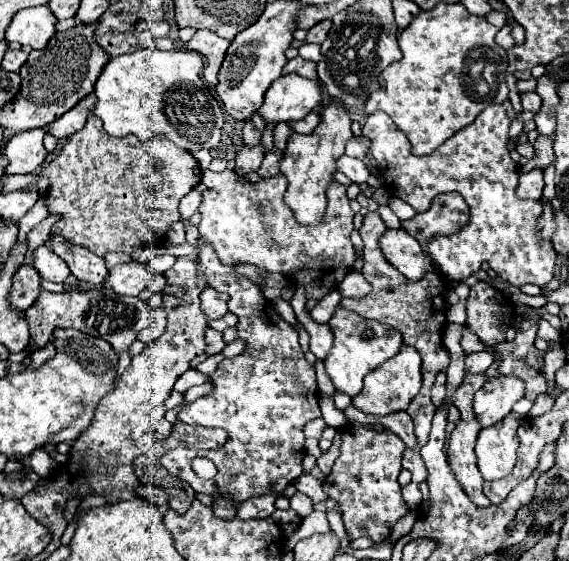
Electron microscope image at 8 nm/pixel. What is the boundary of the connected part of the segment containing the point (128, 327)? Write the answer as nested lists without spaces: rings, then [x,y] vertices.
[[[109,285],[93,287],[93,289],[67,289],[63,293],[49,293],[41,291],[37,301],[25,311],[27,323],[31,329],[31,339],[37,347],[45,347],[51,339],[55,327],[73,327],[93,337],[105,339],[117,353],[123,353],[135,339],[137,333],[149,327],[151,311],[141,301],[141,297],[119,297],[111,293]]]

